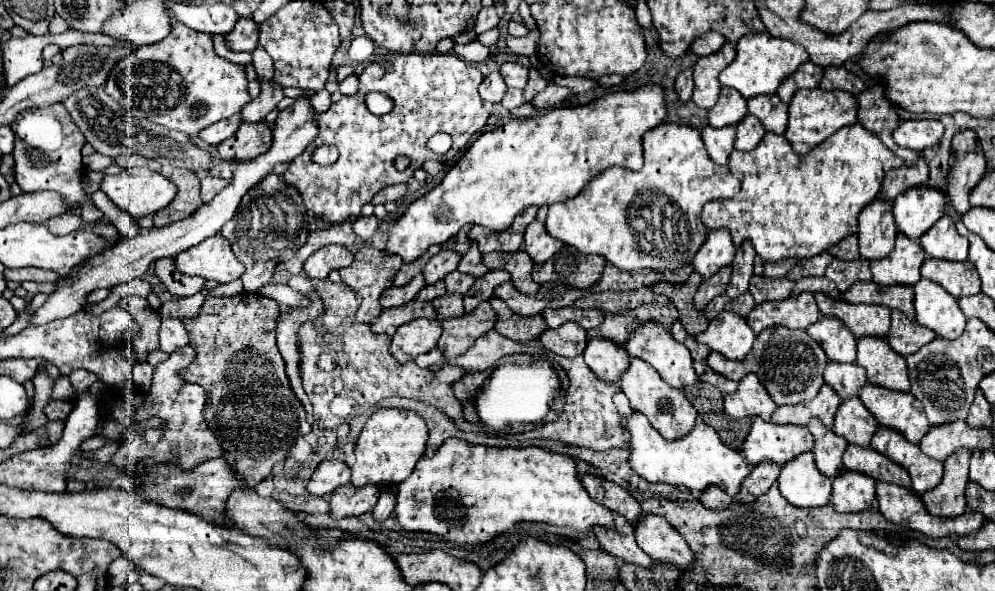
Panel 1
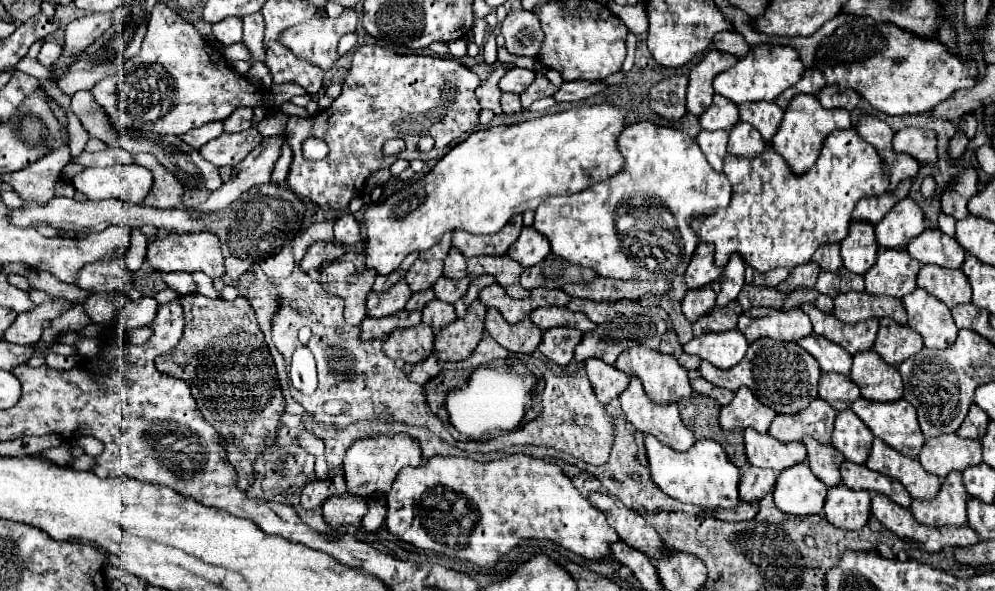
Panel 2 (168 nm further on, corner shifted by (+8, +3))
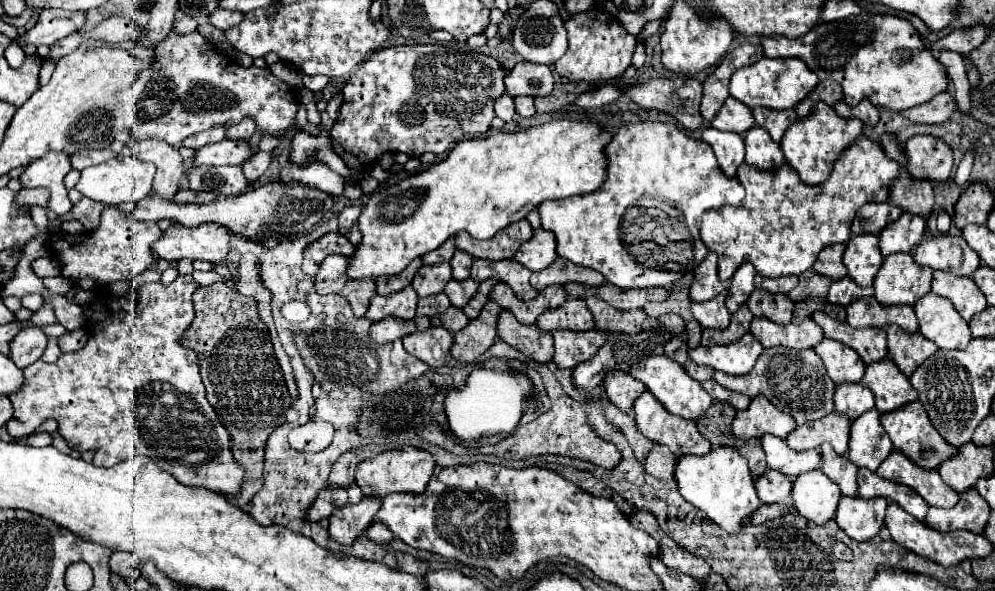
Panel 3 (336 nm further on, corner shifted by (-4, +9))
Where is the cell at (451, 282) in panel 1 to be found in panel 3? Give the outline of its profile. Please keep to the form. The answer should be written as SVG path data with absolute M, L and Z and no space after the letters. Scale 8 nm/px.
M466 279L466 281L450 281L444 289L444 293L448 295L450 303L458 309L466 307L466 303L472 299L472 295L478 291L478 283L472 281L472 279Z

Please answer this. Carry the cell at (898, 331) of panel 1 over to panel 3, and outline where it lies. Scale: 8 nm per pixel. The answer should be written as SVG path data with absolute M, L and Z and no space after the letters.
M896 325L886 327L886 333L888 355L906 377L910 377L930 355L938 351L938 347L920 333L906 333L900 331Z

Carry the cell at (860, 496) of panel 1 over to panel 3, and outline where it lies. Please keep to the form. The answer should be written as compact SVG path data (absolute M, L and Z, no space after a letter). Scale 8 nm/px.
M842 497L836 511L836 523L854 541L870 541L884 525L886 507L886 499L866 501L862 497Z

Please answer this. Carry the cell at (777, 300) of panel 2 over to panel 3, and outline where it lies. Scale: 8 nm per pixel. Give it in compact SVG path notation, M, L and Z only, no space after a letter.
M756 289L746 305L754 317L766 317L778 325L788 325L794 309L794 303L786 295L772 295L762 289Z

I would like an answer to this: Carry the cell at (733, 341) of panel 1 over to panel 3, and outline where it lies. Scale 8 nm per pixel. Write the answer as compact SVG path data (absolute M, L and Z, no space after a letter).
M746 333L740 341L730 345L714 345L714 347L696 347L690 349L688 355L696 365L706 365L714 371L722 371L726 375L746 375L754 367L758 355L762 353L762 345Z

